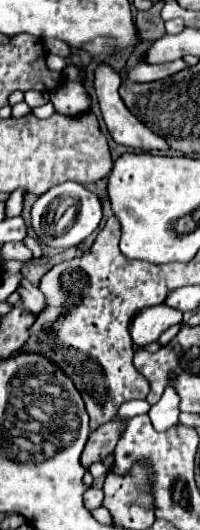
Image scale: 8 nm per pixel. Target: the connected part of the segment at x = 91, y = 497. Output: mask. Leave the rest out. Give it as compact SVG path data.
M87 488L85 494L83 494L83 500L85 500L85 508L87 510L93 510L93 508L99 508L101 506L101 500L103 500L103 490L101 488Z

